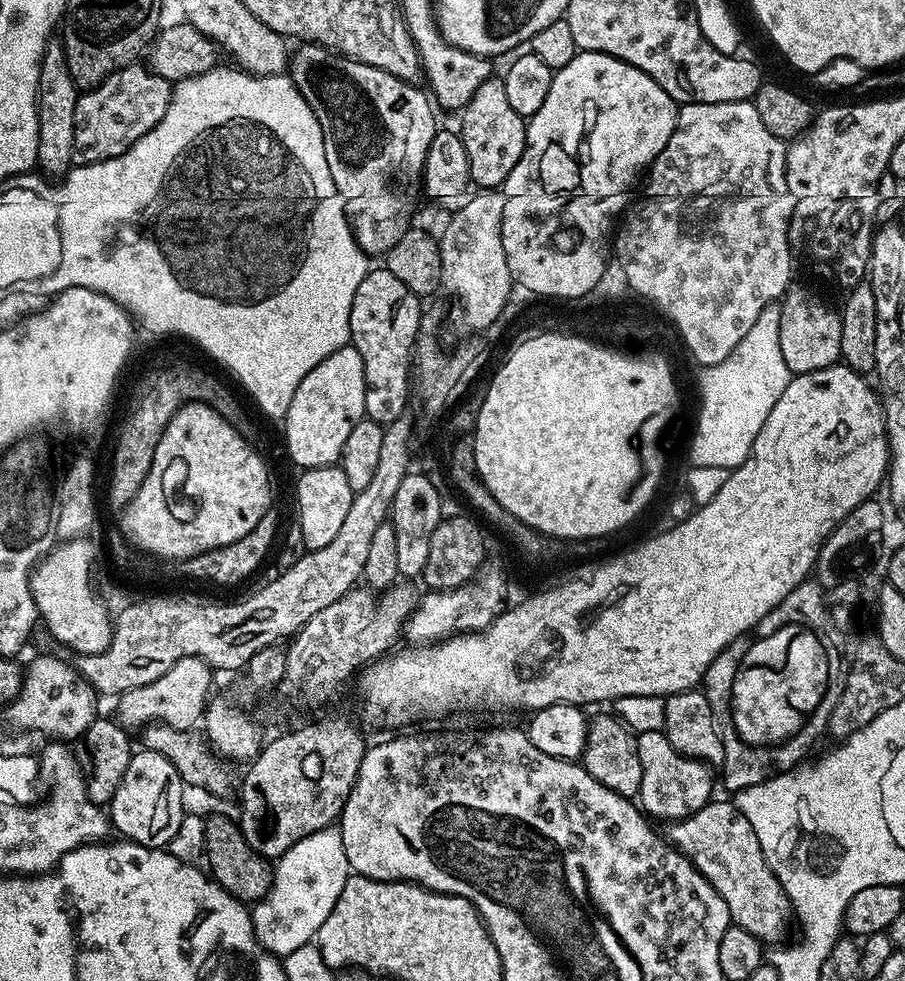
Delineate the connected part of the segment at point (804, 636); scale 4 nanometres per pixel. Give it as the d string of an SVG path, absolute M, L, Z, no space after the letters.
M811 631L797 632L800 633L789 642L788 649L777 650L780 660L773 664L748 662L737 670L731 693L730 723L747 744L770 746L775 741L790 739L822 702L827 689L826 648L819 639L812 640Z

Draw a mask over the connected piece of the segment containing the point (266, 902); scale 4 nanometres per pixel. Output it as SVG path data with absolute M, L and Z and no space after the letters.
M329 826L294 842L294 846L290 846L290 850L286 850L275 861L272 888L264 895L264 899L255 901L251 909L252 929L263 948L277 958L285 958L298 947L309 943L322 922L330 918L330 910L334 910L334 902L338 902L338 894L342 894L349 875L348 859L342 846L339 827Z

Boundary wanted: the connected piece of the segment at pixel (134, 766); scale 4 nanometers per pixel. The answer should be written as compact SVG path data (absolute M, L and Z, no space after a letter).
M147 750L133 751L130 766L126 766L126 774L122 774L122 782L118 782L118 790L110 805L111 827L115 831L117 828L119 835L133 844L164 848L170 838L174 838L186 815L184 792L186 785L183 778L166 758L162 758L162 754Z

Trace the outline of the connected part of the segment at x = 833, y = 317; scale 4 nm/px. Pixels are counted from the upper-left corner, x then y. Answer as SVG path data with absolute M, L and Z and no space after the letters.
M789 287L780 304L782 358L786 358L786 366L794 374L817 372L840 360L842 322L839 311L832 309L818 293L796 287Z

